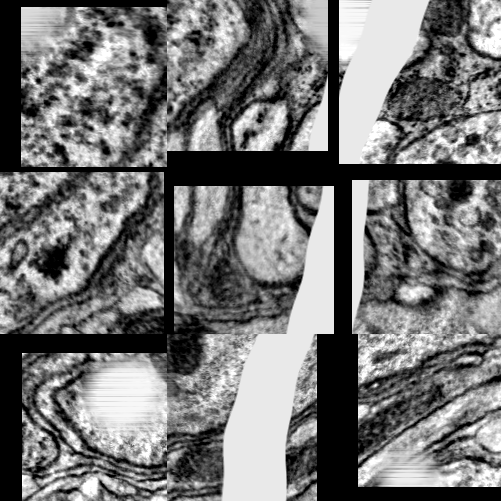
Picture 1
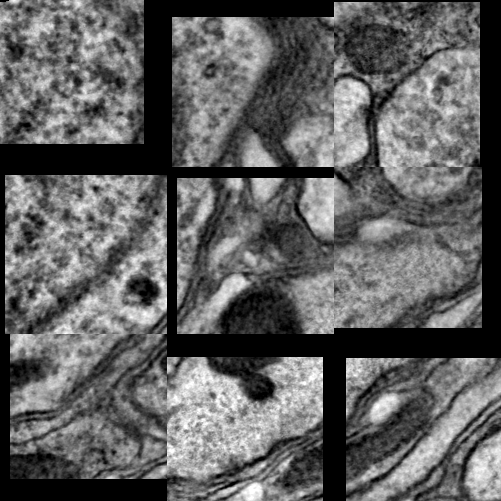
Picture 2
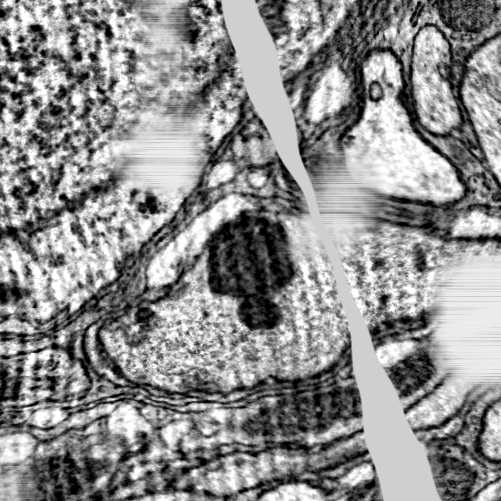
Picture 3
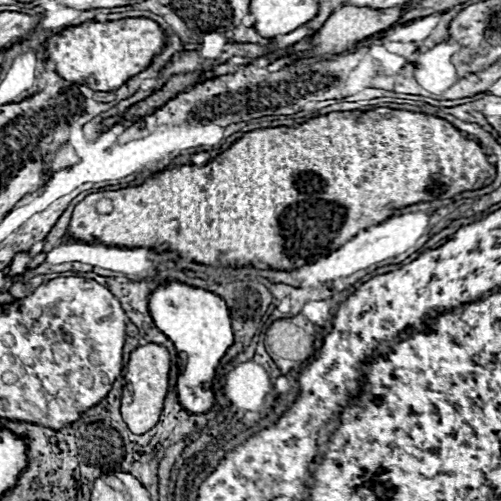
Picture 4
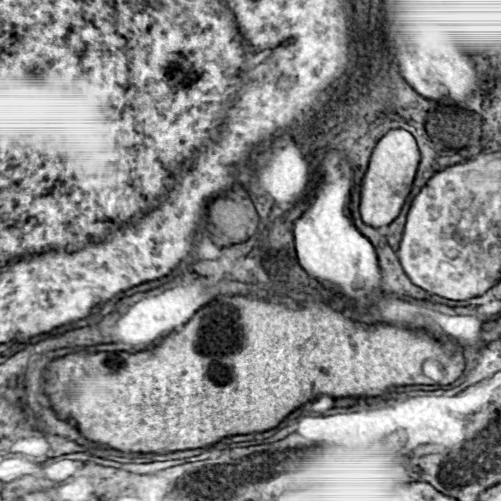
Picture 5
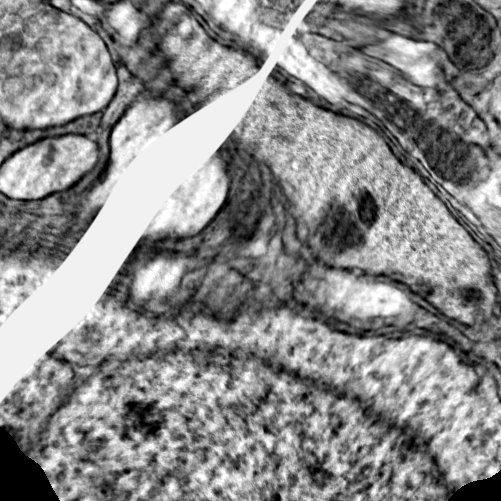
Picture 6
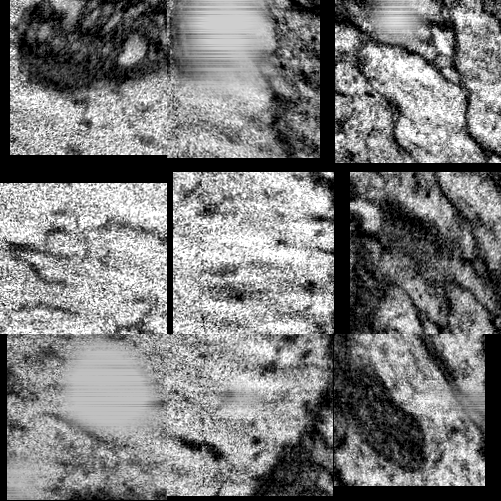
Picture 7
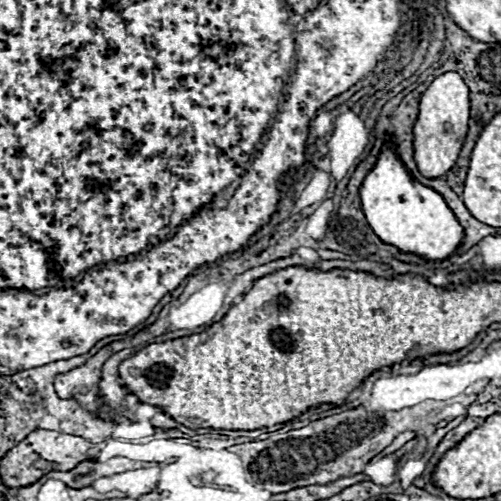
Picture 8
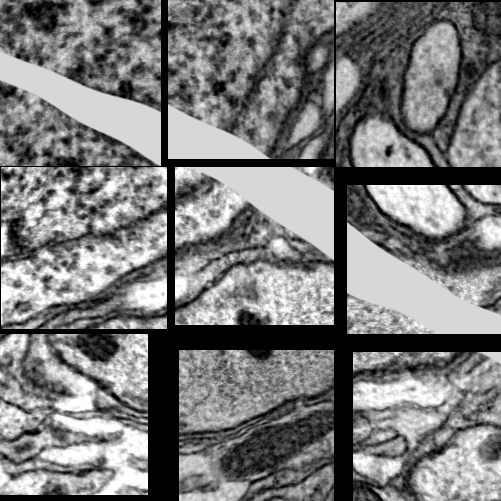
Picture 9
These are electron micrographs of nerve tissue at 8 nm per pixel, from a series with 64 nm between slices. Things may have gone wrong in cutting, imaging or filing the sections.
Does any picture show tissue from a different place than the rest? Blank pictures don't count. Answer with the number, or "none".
7

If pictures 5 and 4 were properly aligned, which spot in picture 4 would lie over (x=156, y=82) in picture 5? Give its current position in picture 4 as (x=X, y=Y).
(x=406, y=482)

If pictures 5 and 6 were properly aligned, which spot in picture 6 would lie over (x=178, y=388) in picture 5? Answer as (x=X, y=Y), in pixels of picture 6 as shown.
(x=398, y=231)

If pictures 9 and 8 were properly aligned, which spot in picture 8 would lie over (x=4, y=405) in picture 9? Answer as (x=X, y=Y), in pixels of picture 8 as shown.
(x=65, y=436)

